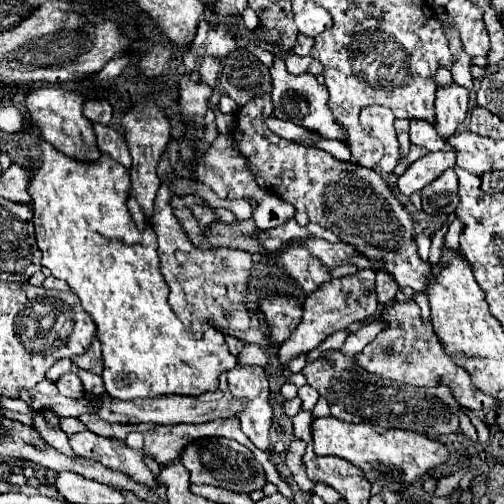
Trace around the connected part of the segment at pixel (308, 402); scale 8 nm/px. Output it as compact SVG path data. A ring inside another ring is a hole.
M310 385L300 387L298 389L298 397L302 399L302 411L310 411L316 405L316 401L318 401L318 393Z

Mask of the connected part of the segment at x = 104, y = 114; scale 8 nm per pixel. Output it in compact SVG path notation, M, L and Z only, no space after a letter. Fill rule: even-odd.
M86 101L86 105L82 107L82 113L86 113L86 119L90 123L108 125L112 117L112 107L108 101Z

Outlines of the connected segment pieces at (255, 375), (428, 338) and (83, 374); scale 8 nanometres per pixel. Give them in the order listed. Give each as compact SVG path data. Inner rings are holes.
M236 365L228 373L228 389L238 399L246 399L246 409L238 415L242 423L242 431L248 439L262 451L270 455L274 461L274 453L270 451L268 435L272 425L272 405L270 405L270 385L266 379L266 371L256 365Z
M396 301L396 307L386 307L380 317L384 321L388 321L390 327L384 329L370 345L366 345L362 353L358 353L356 359L362 369L366 369L368 373L374 373L374 375L380 375L380 377L386 377L392 381L416 385L416 387L448 385L460 405L464 405L468 409L476 409L476 411L494 409L496 399L474 389L468 373L462 367L458 367L456 361L452 361L444 353L436 333L432 331L432 325L424 323L420 319L420 309L416 303L398 303Z
M78 371L78 377L82 379L82 383L84 383L84 389L88 391L88 393L104 393L104 381L102 381L102 377L100 375L96 375L96 373L88 373L88 371Z

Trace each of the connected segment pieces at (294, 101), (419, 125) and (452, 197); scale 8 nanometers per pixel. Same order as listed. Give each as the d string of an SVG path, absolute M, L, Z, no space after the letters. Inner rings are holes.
M278 57L274 59L274 67L270 69L272 73L272 103L274 103L274 115L278 119L290 121L294 125L300 125L304 129L308 129L310 133L318 133L320 139L338 139L342 143L346 143L346 129L342 129L342 125L338 125L338 121L334 121L334 115L330 113L328 107L328 89L322 85L322 93L312 93L316 87L316 77L314 75L290 75L286 71L284 61L280 61Z
M410 121L410 141L426 147L428 151L454 151L454 147L446 145L428 121Z
M452 169L444 171L436 181L428 183L422 191L422 211L428 215L448 215L456 209L458 197L458 179Z

